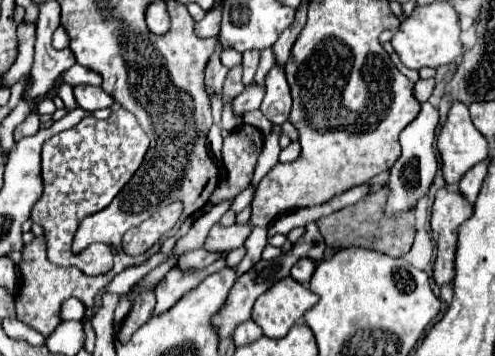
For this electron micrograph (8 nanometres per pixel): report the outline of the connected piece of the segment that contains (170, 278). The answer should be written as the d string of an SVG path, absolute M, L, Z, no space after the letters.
M225 259L215 261L207 269L187 269L187 273L183 273L183 269L179 269L179 265L175 265L155 287L155 295L157 295L155 315L171 309L185 295L185 291L195 289L207 275L211 275L223 267L225 267Z

